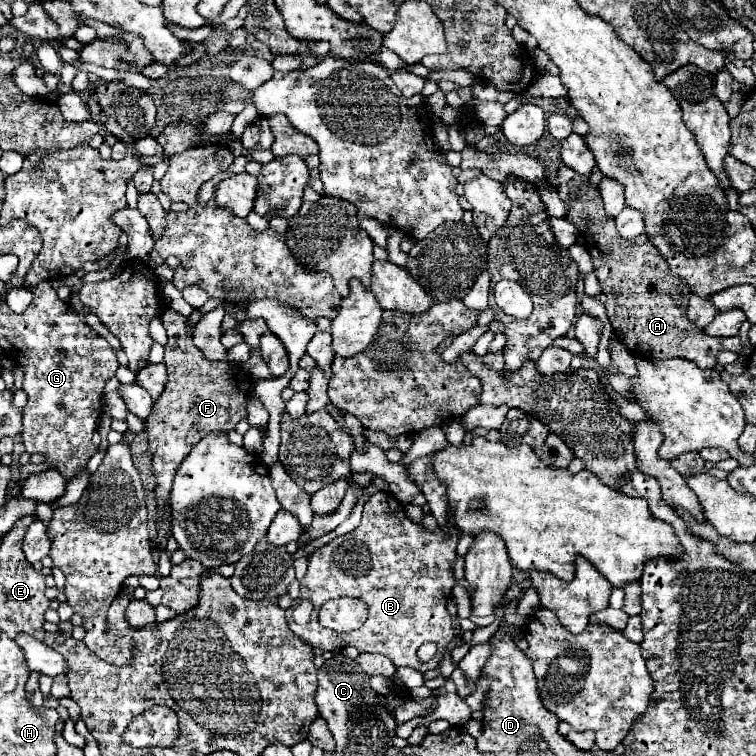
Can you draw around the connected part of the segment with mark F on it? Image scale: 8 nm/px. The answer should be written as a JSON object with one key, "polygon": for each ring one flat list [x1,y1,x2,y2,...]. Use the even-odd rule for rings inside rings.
{"polygon":[[164,308,164,312,162,312,162,324,164,324,164,328,166,328,166,332,168,332,168,344,166,344,166,354,164,354,164,364,166,364,166,368,168,368,168,382,166,382,166,388,164,388,162,396,154,402,154,408,152,408,152,412,150,412,148,420,146,420,146,434,148,434,148,448,150,448,150,454,152,454,152,472,154,472,154,476,156,476,156,500,158,500,158,518,156,518,156,524,158,524,158,536,160,536,160,538,168,538,168,536,170,536,170,534,168,534,168,530,170,530,170,514,166,514,166,510,168,510,170,486,172,486,172,480,174,480,174,472,178,470,178,464,182,464,182,460,190,454,190,450,194,448,194,444,198,444,198,440,202,440,202,438,208,436,208,434,218,434,218,432,226,434,226,432,234,430,240,420,246,418,246,400,248,400,248,388,252,385,252,380,245,373,243,368,237,364,206,360,206,356,202,356,202,352,200,352,200,350,194,346,194,342,192,342,192,330,188,328,188,316,176,314,172,308]]}

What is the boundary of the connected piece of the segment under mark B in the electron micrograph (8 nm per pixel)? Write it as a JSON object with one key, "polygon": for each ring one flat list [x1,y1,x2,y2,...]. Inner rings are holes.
{"polygon":[[376,492,364,504,362,524,344,536,330,540,326,546,308,554,308,572,300,582,300,598,314,604,312,620,306,626,298,626,292,620,292,606,286,610,290,630,312,648,342,650,354,646,360,652,386,654,394,666,410,666,418,672,438,668,446,646,454,638,452,618,448,614,448,600,454,588,454,560,460,530,454,524,446,524,448,532,438,524,436,530,424,528,424,524,412,522,404,508,390,492],[352,596,368,604,368,620,354,632,334,632,322,628,318,612,330,598],[424,642,438,646,436,656,422,664,416,650]]}

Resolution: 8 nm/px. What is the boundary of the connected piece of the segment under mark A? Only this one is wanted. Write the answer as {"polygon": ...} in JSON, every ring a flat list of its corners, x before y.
{"polygon":[[584,184,578,190,578,196,568,204,566,210,566,220,570,220,580,236,584,246,588,248,592,260,594,260,594,272,600,280,602,286,602,294,598,296,598,300,606,306,606,314,614,326,614,336,618,340,622,340,622,344,626,344,626,348,638,356,638,358,686,358,696,362,700,368,714,368,716,366,716,356,722,350,732,350,732,352,742,352,742,344,740,344,740,336,734,338,714,338,714,336,706,336,704,330,694,328,694,324,690,324,690,318,686,316,686,308,688,308,688,296,690,296,690,286,684,280,678,280,676,276,672,276,666,260,660,256,660,252,652,246,652,242,648,240,646,234,634,238,634,240,624,240,614,226,614,218,610,218,604,212,602,206,602,198,598,188]]}

